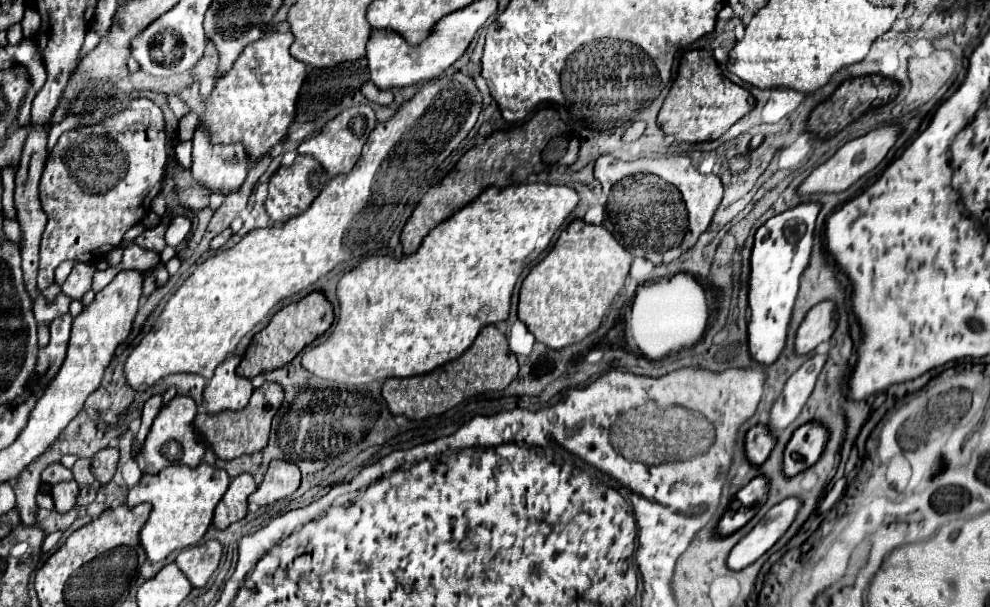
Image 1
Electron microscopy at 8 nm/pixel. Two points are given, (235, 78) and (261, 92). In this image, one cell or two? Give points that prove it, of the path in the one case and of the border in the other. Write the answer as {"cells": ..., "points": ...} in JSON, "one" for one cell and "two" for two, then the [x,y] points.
{"cells":"one","points":[[232,88]]}

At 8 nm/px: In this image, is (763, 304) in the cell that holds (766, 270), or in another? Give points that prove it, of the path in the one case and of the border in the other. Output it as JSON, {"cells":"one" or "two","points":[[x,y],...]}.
{"cells":"one","points":[[766,287]]}

